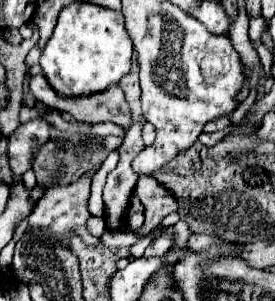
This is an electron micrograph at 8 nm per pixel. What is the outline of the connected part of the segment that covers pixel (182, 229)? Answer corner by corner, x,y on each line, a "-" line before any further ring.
179,220
177,224
173,224
173,226
157,226
155,230
151,230
151,234
147,234
151,240
157,240
159,236
165,236
165,234
169,234
171,238
173,238
173,246
171,246
171,250
173,252
181,252
181,250
185,250
187,248
187,242
189,242
189,236
193,234
191,232
191,228
187,228
187,222
183,222
183,220

